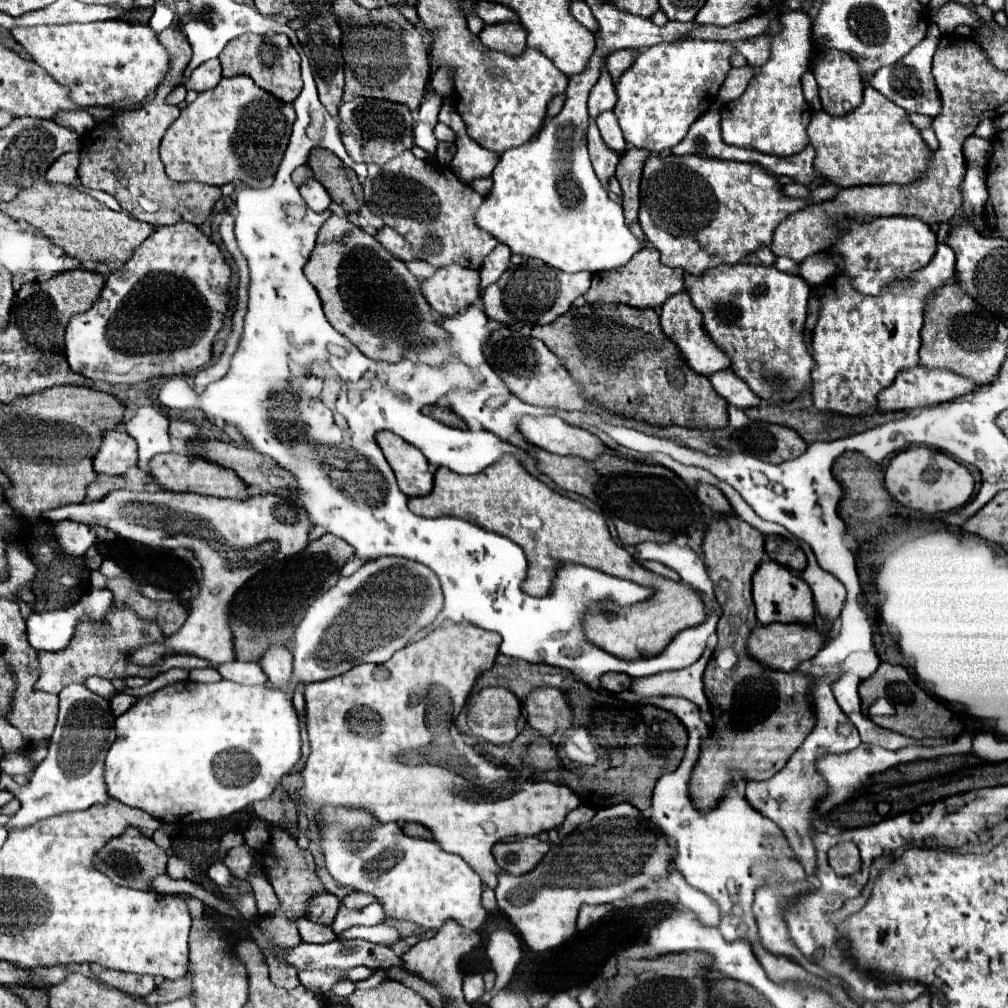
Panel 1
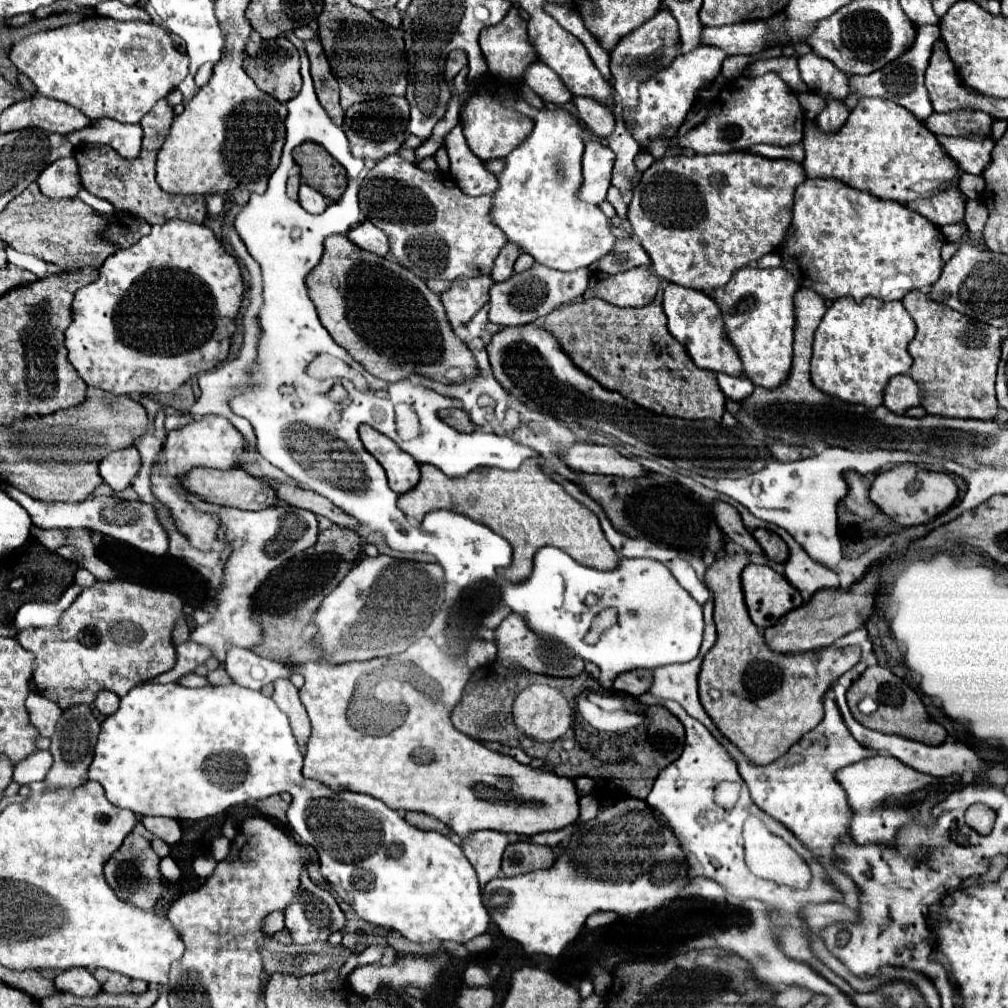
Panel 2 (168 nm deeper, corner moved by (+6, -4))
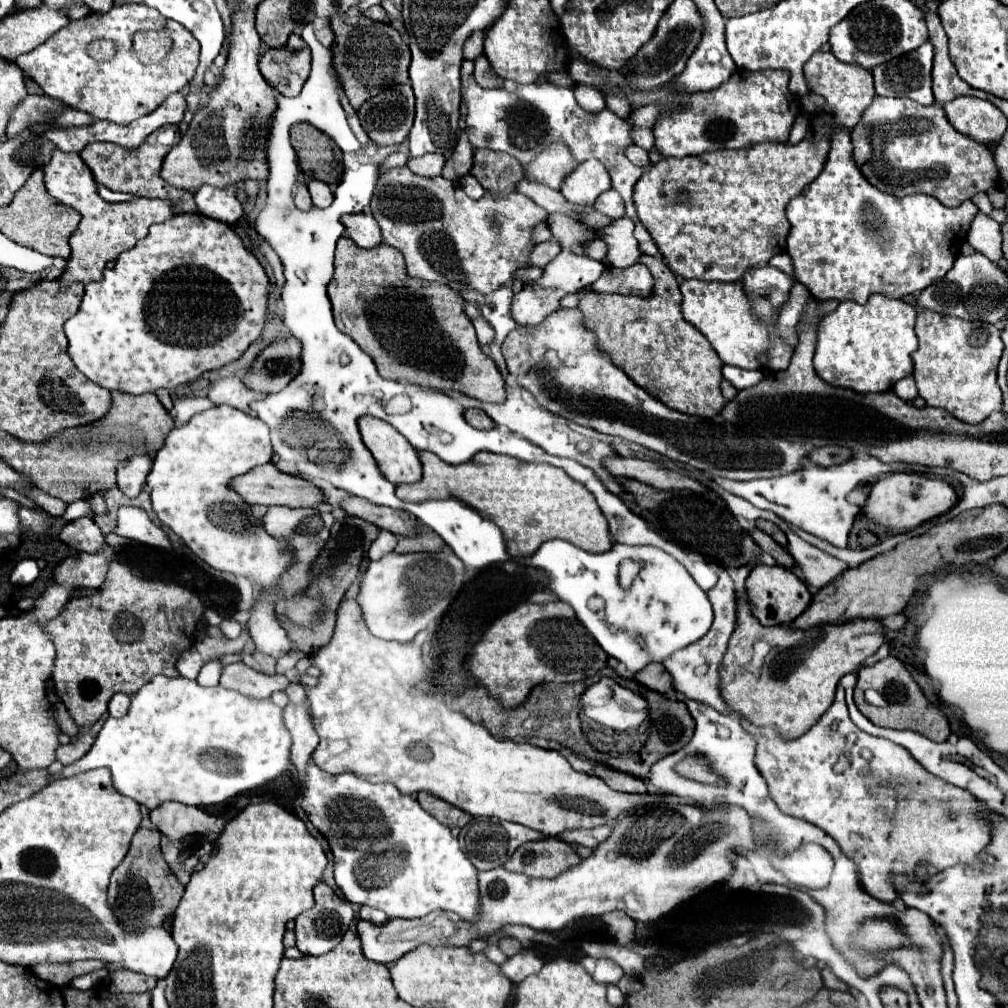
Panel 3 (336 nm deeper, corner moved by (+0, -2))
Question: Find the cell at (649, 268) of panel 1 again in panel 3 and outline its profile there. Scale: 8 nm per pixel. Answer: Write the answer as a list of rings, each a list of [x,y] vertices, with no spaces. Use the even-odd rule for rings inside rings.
[[[635,263],[627,269],[607,267],[605,273],[593,283],[593,291],[599,291],[599,293],[649,297],[651,289],[653,289],[653,277],[643,263]]]

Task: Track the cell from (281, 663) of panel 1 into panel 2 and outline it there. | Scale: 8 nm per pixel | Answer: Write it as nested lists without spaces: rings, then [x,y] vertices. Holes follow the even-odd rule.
[[[287,677],[277,679],[273,685],[275,685],[273,701],[275,701],[275,703],[279,705],[279,709],[289,717],[291,729],[293,729],[293,735],[297,737],[297,741],[307,743],[309,733],[311,733],[311,727],[309,727],[307,711],[305,711],[305,707],[303,707],[301,701],[299,701],[297,687],[293,687],[293,683],[291,683]]]

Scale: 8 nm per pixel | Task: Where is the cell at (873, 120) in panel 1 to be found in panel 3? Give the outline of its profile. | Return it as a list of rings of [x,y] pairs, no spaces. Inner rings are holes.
[[[875,97],[873,103],[865,109],[855,129],[851,131],[851,141],[853,141],[853,157],[859,169],[863,171],[865,179],[877,189],[891,193],[895,197],[925,193],[937,197],[947,207],[957,207],[965,199],[971,199],[975,193],[989,191],[991,187],[995,187],[999,179],[997,165],[993,161],[993,151],[985,143],[973,141],[957,133],[949,125],[949,119],[945,117],[945,109],[941,103],[921,105],[911,99]]]

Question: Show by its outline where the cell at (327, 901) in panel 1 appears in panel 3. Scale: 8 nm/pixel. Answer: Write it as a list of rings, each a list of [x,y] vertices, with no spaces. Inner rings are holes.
[[[317,883],[315,885],[315,905],[307,911],[303,911],[297,919],[295,919],[295,933],[297,933],[297,949],[305,955],[323,955],[327,951],[331,951],[341,937],[345,935],[345,931],[349,929],[349,925],[353,923],[353,909],[351,903],[345,901],[341,895],[337,895],[327,883]]]

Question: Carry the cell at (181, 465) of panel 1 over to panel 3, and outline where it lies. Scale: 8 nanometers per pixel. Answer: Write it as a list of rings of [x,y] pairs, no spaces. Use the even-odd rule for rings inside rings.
[[[273,463],[261,465],[251,469],[249,473],[233,479],[233,489],[251,505],[287,505],[287,507],[317,507],[325,501],[325,495],[319,487],[315,487],[311,481],[305,481],[301,477],[287,475],[279,471]]]

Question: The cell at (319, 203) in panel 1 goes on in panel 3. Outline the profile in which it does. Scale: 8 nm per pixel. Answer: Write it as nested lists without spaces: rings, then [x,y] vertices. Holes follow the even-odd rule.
[[[311,179],[307,187],[309,187],[309,193],[311,193],[311,199],[313,199],[315,207],[323,209],[323,207],[329,207],[333,203],[333,193],[331,193],[331,189],[329,189],[327,183]]]

